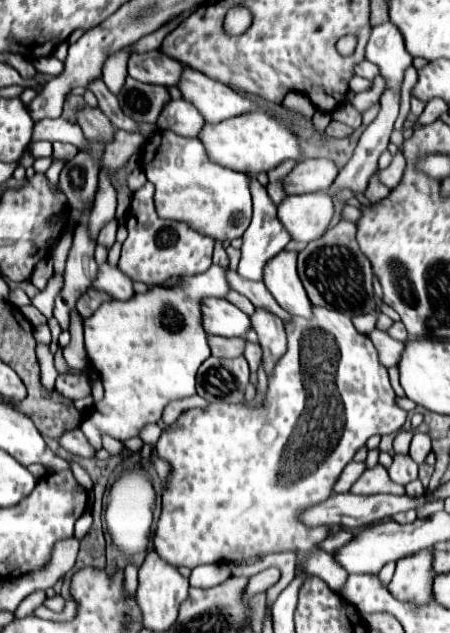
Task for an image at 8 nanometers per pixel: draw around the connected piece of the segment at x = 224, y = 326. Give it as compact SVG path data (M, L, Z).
M207 299L203 301L203 327L207 335L245 337L253 325L251 317L227 299Z

